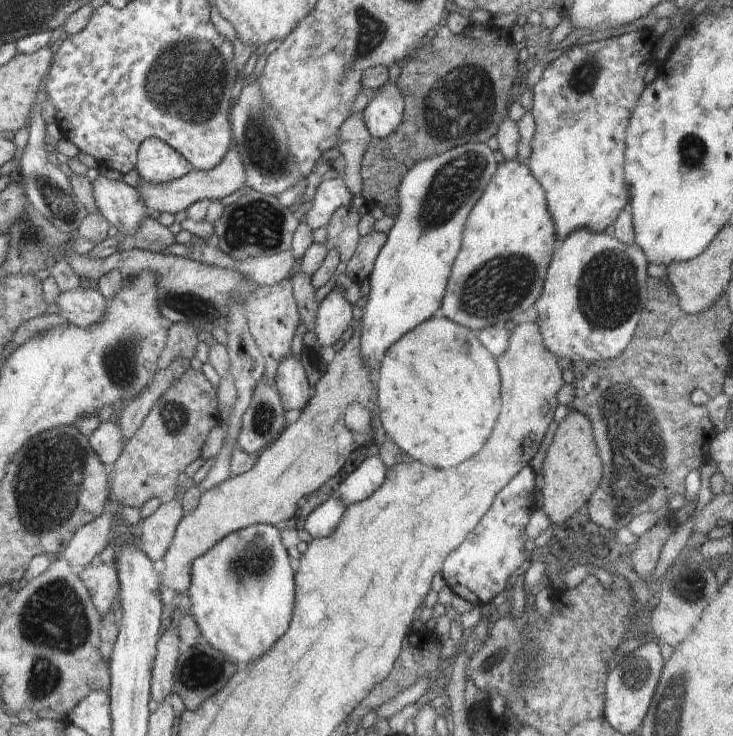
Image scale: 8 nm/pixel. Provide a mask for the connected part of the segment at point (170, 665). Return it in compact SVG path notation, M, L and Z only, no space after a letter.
M177 628L165 629L158 639L151 676L152 706L167 701L173 692L174 671L180 656L180 650L178 650L180 642Z

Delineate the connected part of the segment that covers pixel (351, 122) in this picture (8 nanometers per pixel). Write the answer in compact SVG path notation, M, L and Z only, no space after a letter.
M362 111L358 114L351 114L342 123L335 148L344 157L344 164L337 166L341 168L343 175L341 179L346 183L346 188L352 196L358 196L362 191L361 160L370 140L371 134L364 124Z

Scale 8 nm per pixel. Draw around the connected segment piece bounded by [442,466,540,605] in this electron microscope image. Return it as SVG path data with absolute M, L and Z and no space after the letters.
M524 466L516 478L496 494L492 510L482 518L482 524L476 524L466 540L444 560L442 578L452 592L470 604L482 605L506 588L510 576L531 555L525 548L525 528L530 515L540 507L540 499L535 494L539 485L540 477L534 476L530 466Z

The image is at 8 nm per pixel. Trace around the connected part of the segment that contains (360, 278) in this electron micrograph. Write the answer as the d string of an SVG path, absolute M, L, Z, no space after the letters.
M372 230L365 236L360 237L356 252L346 264L345 275L354 284L362 285L365 280L368 280L374 268L374 261L380 249L384 246L386 239L387 234L376 230Z

